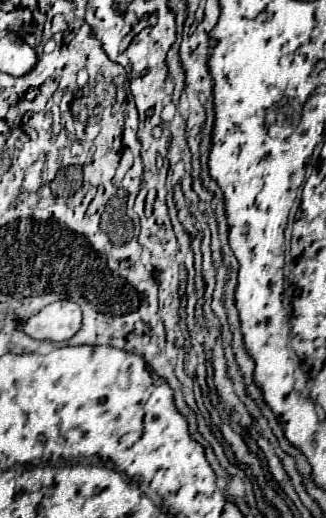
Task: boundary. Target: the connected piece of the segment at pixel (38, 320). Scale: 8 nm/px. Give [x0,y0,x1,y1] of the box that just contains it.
[23,300,81,342]

